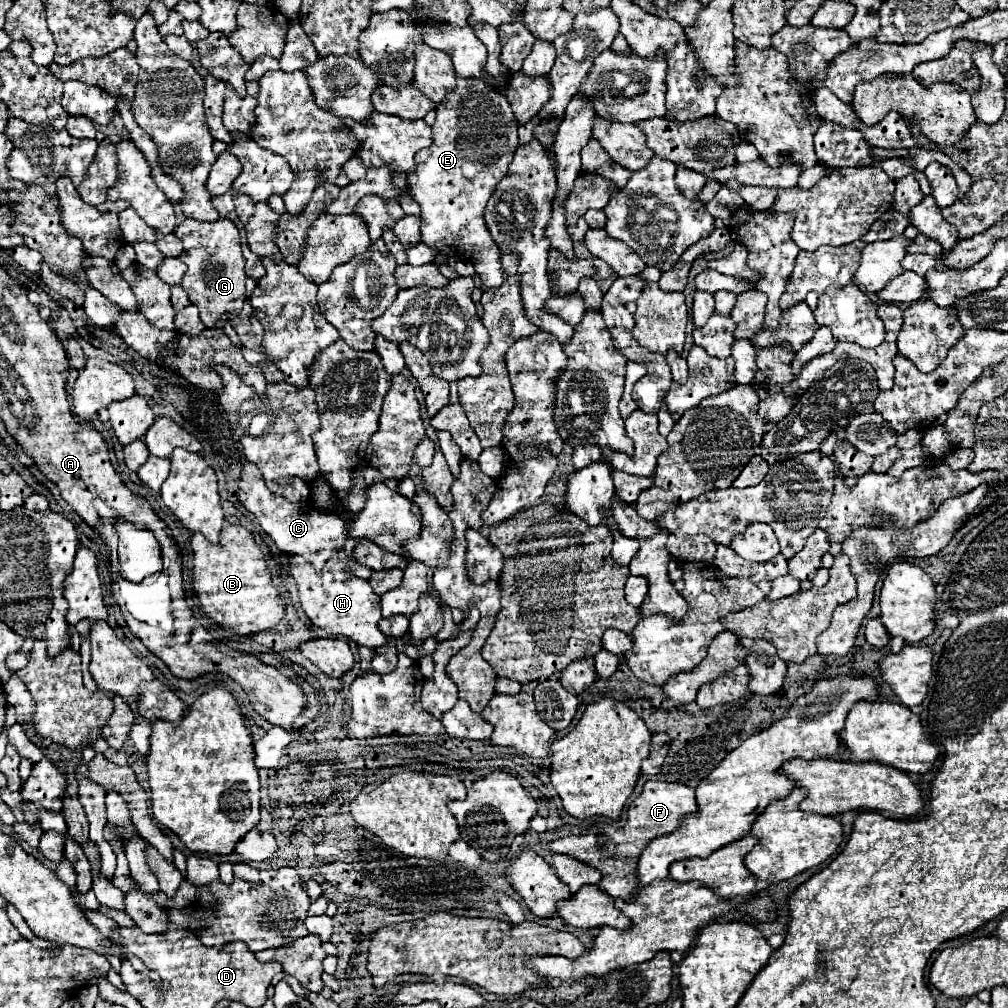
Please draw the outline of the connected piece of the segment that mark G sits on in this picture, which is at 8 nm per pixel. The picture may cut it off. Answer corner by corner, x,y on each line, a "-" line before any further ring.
185,219
175,229
175,235
183,241
181,261
187,265
187,273
181,281
189,295
189,301
199,307
201,321
207,329
223,327
231,317
239,315
245,303
245,267
239,229
229,219
219,219
215,223
203,223
197,219

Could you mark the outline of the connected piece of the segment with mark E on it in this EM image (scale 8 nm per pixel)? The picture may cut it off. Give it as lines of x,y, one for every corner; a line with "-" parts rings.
457,77
457,89
445,97
445,101
437,107
437,119
433,125
433,145
419,151
415,161
415,169
407,175
409,195
421,207
421,241
425,245
437,247
437,251
445,257
467,255
477,275
481,277
481,291
501,287
503,269
497,253
497,245
489,237
489,229
485,229
483,211
489,197
495,191
495,185
505,177
509,163
513,161
517,149
517,121
513,121
513,111
509,109
509,101
505,101
503,93
489,89
483,81
465,81

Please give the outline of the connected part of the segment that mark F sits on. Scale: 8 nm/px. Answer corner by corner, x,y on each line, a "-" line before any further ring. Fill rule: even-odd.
647,781
643,787
643,793
631,801
627,809
627,825
623,829
613,829
607,823
595,823
587,835
575,837
563,837
559,841
549,843
551,853
565,853
577,861
583,861
595,869
601,871
603,879
599,883
599,889
609,893
615,899
621,899
625,903
631,903
635,897
635,891
641,887
637,879
637,859
643,853
643,849
657,837
673,833
681,819
689,813
697,811
695,801
695,789
681,785
681,783
667,783
667,781

